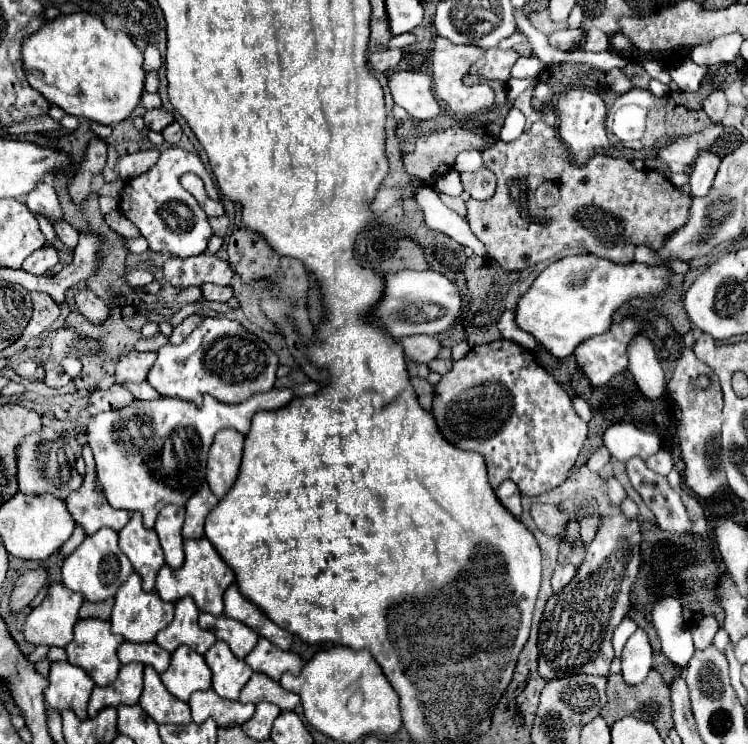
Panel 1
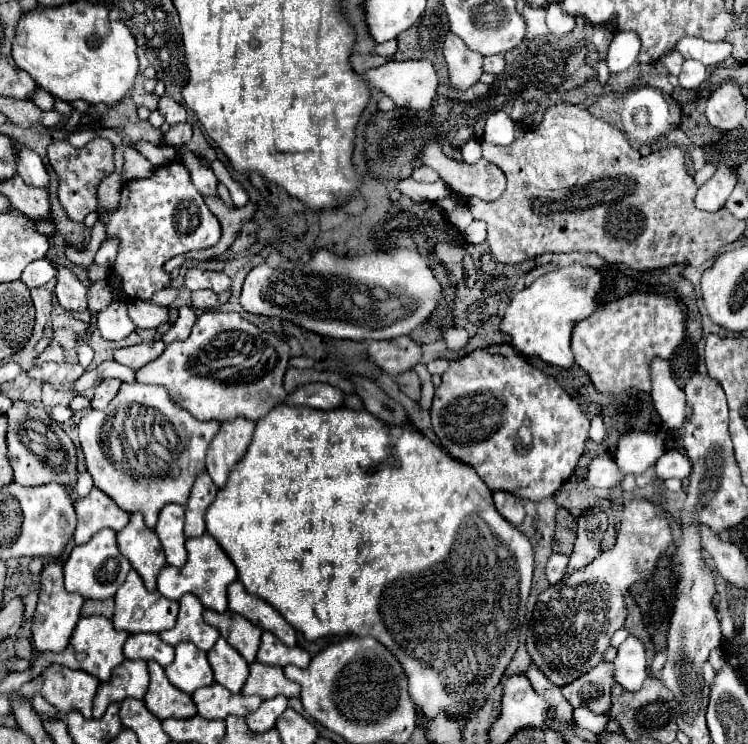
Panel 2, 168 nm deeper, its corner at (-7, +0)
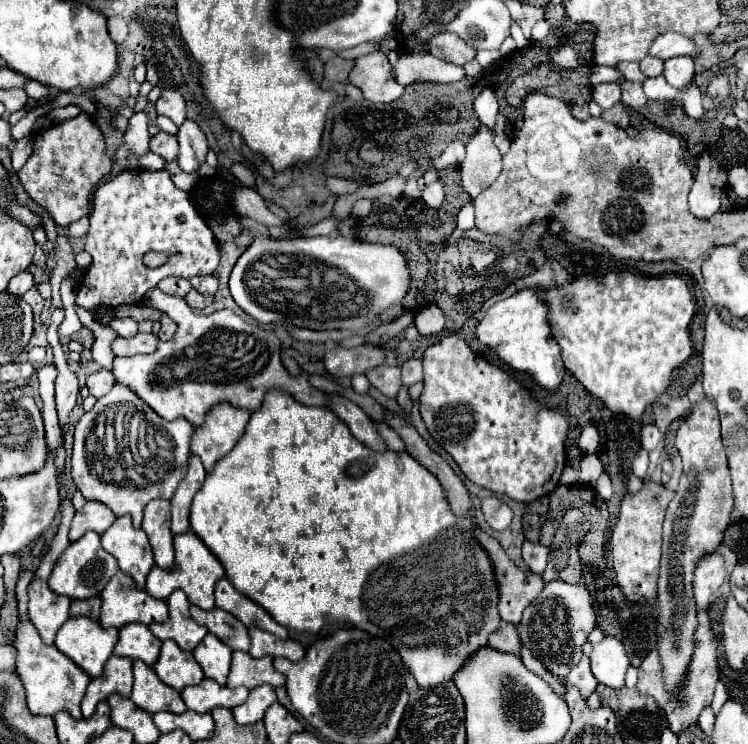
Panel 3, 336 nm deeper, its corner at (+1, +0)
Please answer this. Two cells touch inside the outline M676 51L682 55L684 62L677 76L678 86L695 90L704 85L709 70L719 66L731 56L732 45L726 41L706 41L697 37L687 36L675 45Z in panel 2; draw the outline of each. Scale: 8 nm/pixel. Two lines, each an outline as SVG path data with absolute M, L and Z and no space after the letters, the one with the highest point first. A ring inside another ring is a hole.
M693 36L683 37L677 42L675 49L684 60L690 59L702 62L708 70L719 66L732 53L732 45L726 41L712 42Z
M690 59L684 60L681 70L677 76L678 86L681 88L699 89L708 79L709 70L702 62Z

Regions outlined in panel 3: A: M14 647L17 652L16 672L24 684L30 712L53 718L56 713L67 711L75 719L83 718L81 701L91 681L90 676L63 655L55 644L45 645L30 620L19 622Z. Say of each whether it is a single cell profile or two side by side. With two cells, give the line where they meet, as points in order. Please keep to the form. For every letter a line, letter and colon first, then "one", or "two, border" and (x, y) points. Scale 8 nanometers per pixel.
A: one

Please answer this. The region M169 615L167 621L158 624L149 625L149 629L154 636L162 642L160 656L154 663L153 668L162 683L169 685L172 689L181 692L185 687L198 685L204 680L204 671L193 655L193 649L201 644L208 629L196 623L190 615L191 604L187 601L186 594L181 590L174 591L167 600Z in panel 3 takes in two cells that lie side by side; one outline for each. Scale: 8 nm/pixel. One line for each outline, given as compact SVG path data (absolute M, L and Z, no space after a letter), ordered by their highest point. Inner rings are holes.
M181 590L174 591L167 600L169 615L167 621L149 625L149 629L161 642L174 641L179 648L193 651L201 644L208 629L196 623L190 615L191 604Z
M171 640L162 642L160 656L153 668L162 683L177 689L178 692L185 687L198 685L205 678L193 651L185 651Z

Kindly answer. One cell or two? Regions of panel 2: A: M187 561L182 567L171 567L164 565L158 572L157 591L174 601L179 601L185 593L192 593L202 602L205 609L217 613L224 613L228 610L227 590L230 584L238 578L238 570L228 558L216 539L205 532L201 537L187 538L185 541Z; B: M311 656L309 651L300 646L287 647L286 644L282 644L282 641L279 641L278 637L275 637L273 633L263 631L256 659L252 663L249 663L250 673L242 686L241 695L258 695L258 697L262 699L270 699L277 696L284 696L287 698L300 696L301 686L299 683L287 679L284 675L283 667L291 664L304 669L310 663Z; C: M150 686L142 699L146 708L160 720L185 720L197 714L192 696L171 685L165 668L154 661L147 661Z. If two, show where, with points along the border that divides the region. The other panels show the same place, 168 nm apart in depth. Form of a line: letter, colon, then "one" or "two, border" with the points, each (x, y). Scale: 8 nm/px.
A: one
B: two, border (255, 660), (263, 664), (275, 664), (282, 668)
C: one

